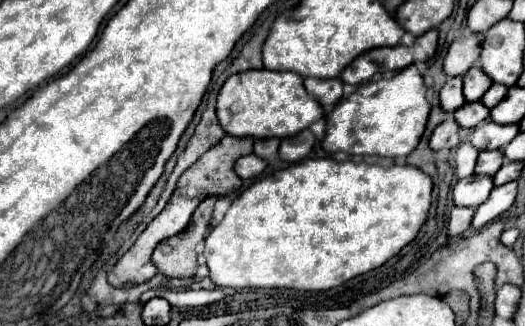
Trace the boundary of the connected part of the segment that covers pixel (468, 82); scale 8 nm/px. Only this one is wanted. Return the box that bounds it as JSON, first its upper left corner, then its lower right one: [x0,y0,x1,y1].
[464,67,490,103]

